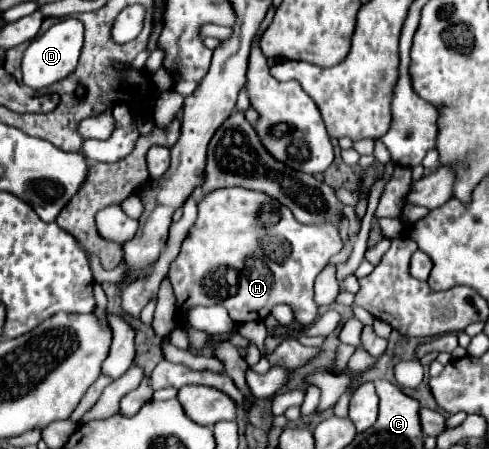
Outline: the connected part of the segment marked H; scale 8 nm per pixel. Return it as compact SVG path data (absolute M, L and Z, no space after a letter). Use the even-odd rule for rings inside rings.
M218 188L198 200L198 218L166 274L174 290L178 318L194 350L212 346L208 332L196 332L186 322L188 310L196 306L222 304L236 324L260 320L262 312L266 318L276 304L288 304L294 320L304 326L318 316L312 286L328 260L342 248L338 230L334 226L304 226L276 200L274 218L264 220L264 226L258 220L262 204L270 204L270 196L246 188ZM232 274L236 278L236 292L232 292Z

